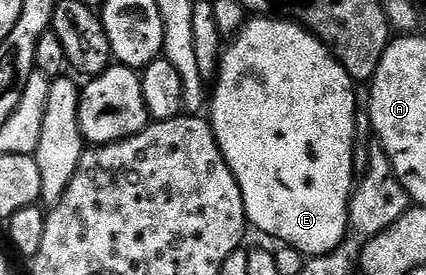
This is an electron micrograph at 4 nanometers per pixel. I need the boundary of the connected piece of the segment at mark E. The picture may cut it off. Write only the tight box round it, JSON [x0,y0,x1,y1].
[210,16,355,258]

